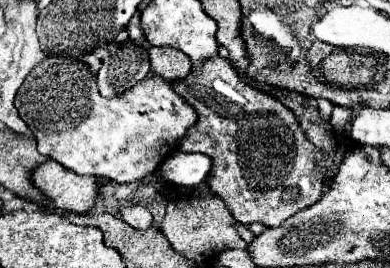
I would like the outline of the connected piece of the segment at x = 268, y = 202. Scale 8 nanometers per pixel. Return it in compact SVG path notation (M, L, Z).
M219 56L205 60L203 66L191 68L191 72L185 78L175 80L173 90L197 112L197 124L189 128L187 134L179 140L179 150L203 152L213 160L213 168L207 174L205 182L209 184L213 194L217 194L225 202L235 220L239 220L245 226L253 222L259 222L263 226L279 226L295 212L315 204L315 200L321 198L323 178L325 178L321 174L323 152L319 152L307 140L295 114L289 108L285 108L279 100L275 100L267 92L261 92L245 84L229 60Z

